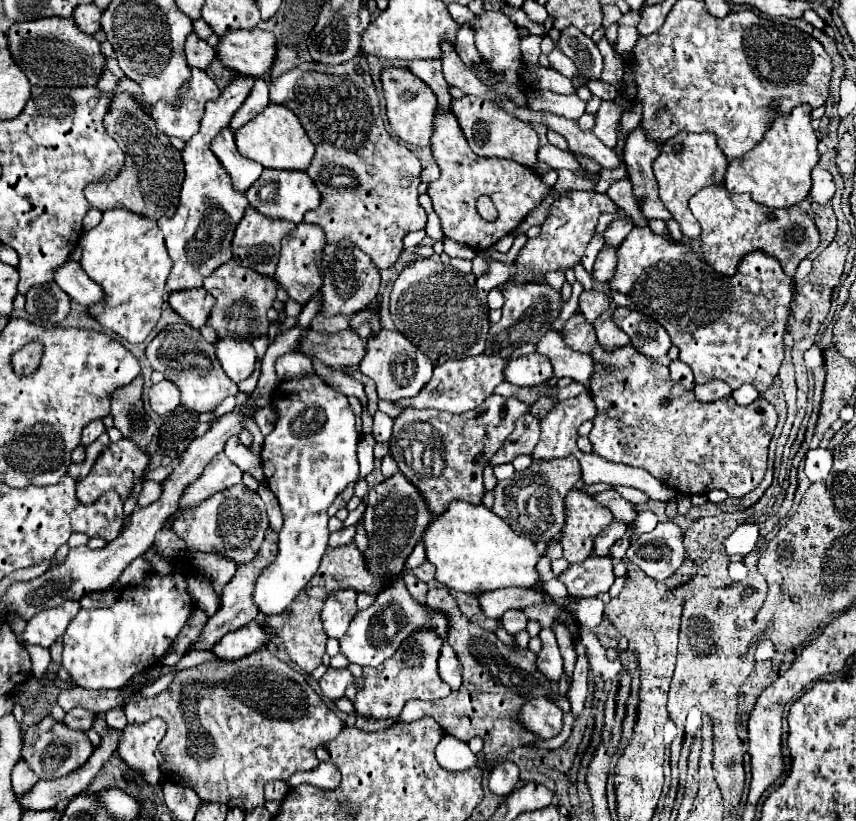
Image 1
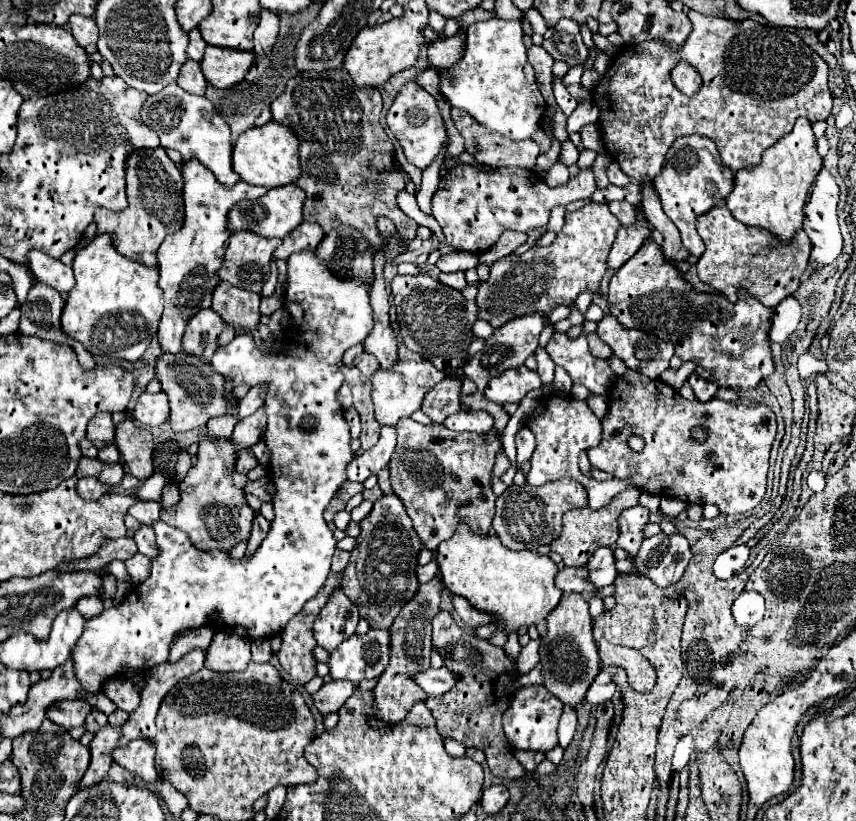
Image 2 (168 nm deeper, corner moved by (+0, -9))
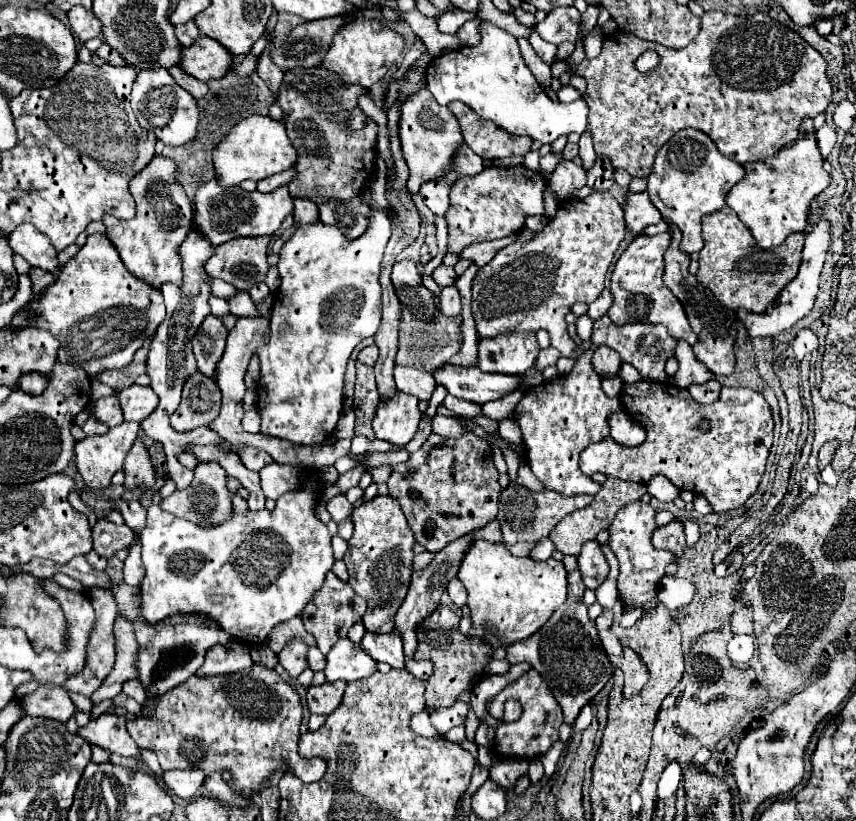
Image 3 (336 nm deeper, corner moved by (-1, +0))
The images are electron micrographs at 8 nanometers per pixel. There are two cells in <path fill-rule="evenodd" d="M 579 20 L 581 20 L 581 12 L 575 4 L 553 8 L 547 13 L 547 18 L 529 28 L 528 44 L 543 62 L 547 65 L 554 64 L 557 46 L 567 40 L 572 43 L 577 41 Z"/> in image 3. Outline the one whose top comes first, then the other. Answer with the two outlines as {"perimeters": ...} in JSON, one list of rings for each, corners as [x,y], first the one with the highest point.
{"perimeters":[[[[576,5],[553,8],[547,13],[547,18],[537,22],[536,32],[543,40],[559,46],[567,42],[575,43],[578,36],[578,27],[581,20],[581,12]]],[[[535,26],[530,28],[530,36],[528,39],[528,44],[532,46],[533,51],[537,53],[537,56],[546,62],[547,65],[554,64],[553,60],[557,52],[557,46],[543,40],[541,36],[536,32]]]]}

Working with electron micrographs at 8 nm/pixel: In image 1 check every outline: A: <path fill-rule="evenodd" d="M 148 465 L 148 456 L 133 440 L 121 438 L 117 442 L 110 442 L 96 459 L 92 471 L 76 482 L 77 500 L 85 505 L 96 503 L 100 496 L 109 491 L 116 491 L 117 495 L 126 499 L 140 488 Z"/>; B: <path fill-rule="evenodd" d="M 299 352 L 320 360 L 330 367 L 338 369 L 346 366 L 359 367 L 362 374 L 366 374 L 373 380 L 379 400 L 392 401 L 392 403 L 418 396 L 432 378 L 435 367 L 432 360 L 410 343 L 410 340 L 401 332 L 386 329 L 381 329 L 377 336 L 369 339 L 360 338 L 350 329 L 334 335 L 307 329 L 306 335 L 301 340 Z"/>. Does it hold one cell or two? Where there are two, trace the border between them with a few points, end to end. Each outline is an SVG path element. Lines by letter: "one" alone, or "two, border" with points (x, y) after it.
A: one
B: two, border (367, 339), (366, 350), (358, 364), (359, 366)

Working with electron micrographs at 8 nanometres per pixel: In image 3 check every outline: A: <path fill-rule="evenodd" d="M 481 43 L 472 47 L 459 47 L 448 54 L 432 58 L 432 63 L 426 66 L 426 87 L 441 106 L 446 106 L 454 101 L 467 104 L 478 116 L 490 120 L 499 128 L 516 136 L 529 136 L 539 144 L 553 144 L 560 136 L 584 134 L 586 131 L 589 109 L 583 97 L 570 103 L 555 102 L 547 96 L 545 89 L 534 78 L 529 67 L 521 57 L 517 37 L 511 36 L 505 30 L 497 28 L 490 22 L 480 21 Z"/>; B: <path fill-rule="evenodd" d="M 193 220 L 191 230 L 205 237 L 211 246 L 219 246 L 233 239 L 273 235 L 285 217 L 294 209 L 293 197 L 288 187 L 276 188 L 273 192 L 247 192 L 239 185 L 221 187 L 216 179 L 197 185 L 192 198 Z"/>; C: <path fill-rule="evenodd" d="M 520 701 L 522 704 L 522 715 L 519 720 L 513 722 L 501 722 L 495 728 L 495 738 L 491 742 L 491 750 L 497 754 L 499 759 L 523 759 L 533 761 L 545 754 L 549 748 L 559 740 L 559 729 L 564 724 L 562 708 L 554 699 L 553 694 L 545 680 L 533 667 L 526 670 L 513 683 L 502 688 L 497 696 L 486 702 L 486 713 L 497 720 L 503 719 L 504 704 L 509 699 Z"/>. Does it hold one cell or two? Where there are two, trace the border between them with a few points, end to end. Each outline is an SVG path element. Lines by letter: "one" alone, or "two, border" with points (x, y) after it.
A: one
B: one
C: one

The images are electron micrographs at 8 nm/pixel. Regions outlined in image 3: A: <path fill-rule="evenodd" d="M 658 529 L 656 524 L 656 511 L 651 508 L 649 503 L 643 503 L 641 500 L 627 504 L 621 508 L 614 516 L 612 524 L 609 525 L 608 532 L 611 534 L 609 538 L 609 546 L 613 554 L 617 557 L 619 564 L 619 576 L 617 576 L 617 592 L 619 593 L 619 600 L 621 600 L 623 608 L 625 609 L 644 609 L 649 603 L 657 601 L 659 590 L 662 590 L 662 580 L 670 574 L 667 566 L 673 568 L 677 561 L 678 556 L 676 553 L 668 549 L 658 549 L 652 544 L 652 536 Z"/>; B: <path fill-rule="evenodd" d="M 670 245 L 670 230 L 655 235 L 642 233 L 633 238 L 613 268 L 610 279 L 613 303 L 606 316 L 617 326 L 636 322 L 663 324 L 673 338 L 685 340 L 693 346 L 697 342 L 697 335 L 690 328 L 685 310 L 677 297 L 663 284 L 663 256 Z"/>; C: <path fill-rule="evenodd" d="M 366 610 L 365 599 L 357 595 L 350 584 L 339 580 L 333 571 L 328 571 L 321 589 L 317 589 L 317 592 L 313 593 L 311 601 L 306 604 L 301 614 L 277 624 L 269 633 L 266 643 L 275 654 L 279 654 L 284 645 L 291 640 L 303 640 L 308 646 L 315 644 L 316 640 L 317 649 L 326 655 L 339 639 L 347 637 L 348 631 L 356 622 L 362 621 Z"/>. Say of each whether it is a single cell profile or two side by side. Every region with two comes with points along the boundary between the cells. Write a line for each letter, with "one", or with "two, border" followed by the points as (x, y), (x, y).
A: one
B: one
C: two, border (300, 615), (299, 617), (304, 629), (314, 640)

